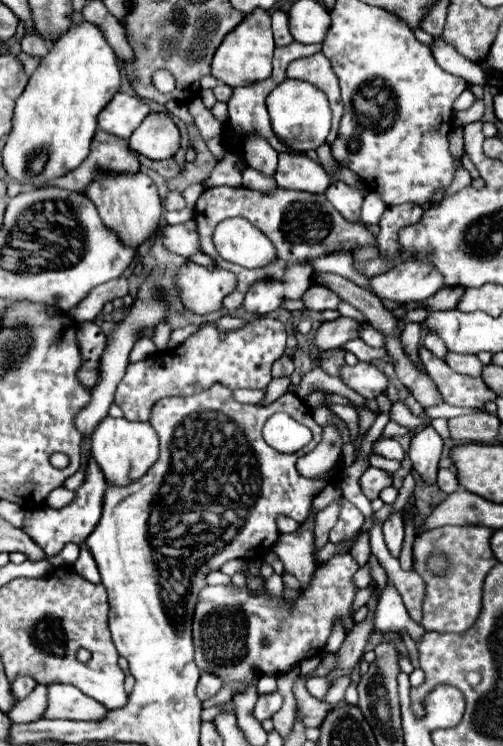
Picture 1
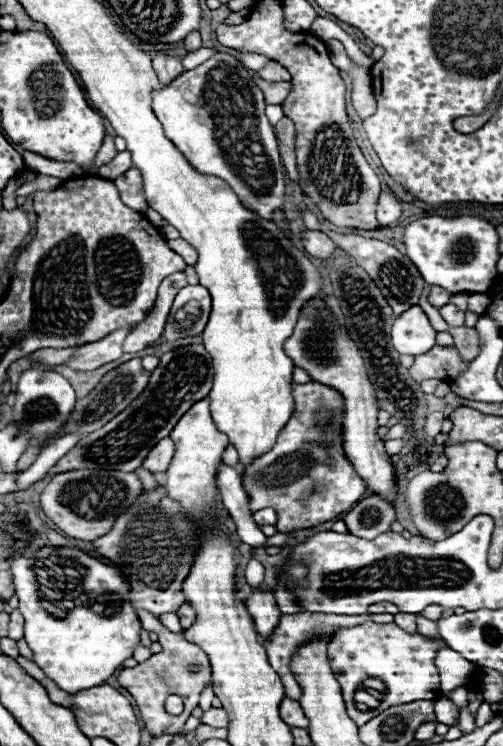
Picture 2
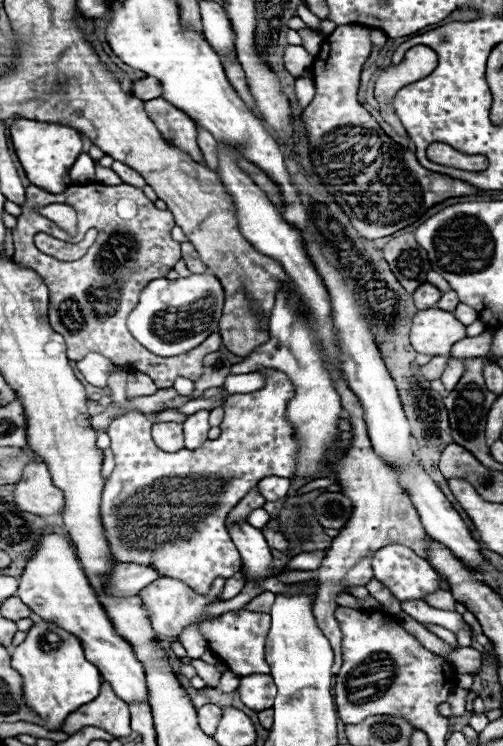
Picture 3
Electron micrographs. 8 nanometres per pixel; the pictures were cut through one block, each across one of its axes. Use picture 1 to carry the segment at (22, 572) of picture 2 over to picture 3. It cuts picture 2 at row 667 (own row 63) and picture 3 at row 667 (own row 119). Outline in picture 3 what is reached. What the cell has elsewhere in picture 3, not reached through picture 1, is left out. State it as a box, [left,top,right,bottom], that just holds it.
[12,620,100,730]

